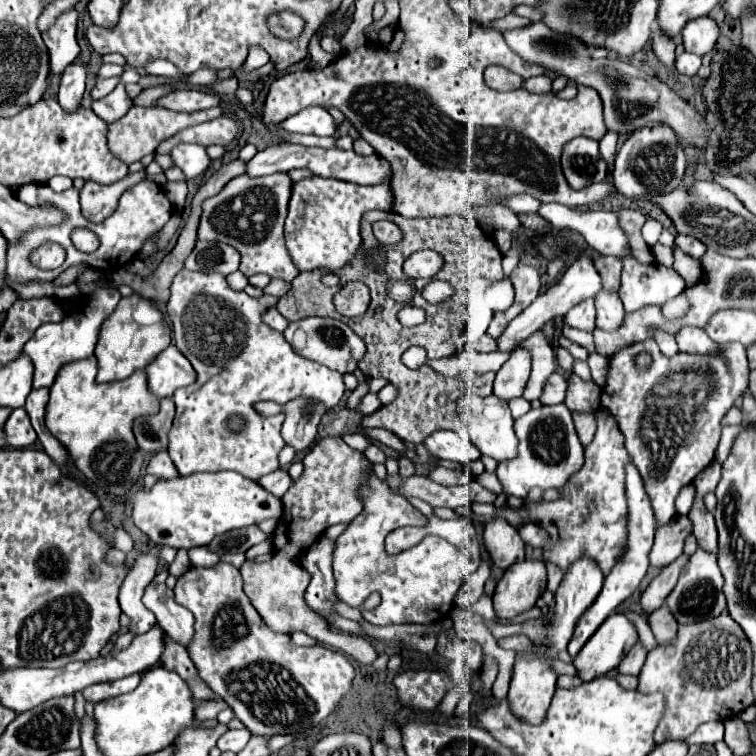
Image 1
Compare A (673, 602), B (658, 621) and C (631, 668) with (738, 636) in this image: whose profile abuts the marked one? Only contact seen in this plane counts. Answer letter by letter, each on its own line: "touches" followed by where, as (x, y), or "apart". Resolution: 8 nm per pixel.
A: touches (702, 619)
B: touches (673, 638)
C: touches (644, 663)

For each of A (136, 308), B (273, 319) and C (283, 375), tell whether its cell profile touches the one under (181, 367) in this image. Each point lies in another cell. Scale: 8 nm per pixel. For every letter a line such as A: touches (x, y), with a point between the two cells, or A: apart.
A: touches (157, 356)
B: apart
C: touches (190, 364)

